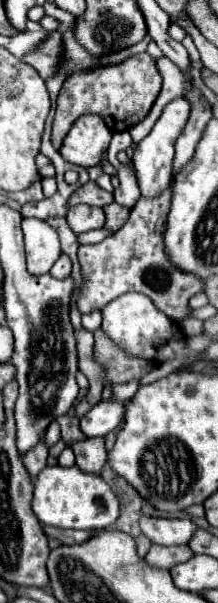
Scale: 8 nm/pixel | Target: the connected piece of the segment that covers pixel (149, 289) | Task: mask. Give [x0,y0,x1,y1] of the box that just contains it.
[77,186,197,322]

